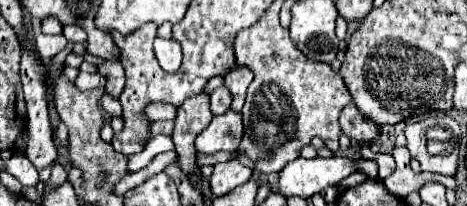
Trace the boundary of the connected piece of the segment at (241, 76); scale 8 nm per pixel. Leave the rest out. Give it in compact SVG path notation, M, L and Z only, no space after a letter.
M240 68L236 72L228 72L224 76L224 86L230 90L232 94L232 110L240 112L244 106L244 98L246 98L246 88L252 82L252 72L248 68Z

